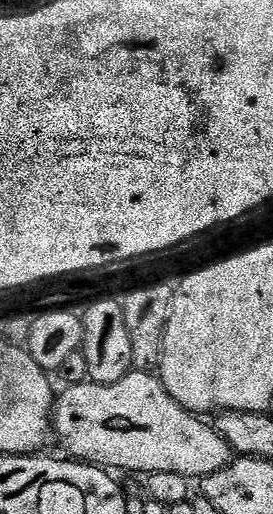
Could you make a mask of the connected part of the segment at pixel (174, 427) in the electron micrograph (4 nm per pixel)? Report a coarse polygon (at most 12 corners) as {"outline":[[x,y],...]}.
{"outline":[[159,375],[59,393],[67,455],[203,478],[231,446]]}

